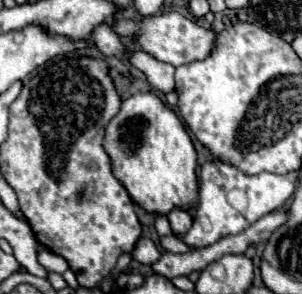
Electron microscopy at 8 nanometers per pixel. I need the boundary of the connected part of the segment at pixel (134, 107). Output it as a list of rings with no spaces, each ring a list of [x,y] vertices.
[[[136,93],[122,101],[118,115],[106,127],[104,149],[112,159],[112,171],[116,179],[126,187],[130,197],[146,211],[166,215],[172,207],[192,207],[198,203],[198,181],[196,181],[196,151],[176,113],[164,105],[154,93]]]

